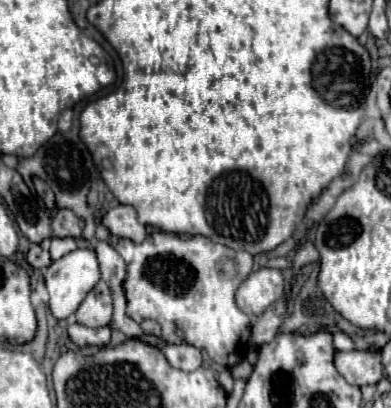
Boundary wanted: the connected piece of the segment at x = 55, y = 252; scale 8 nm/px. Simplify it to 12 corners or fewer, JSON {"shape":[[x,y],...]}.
{"shape":[[52,238],[52,260],[78,248],[74,238]]}

